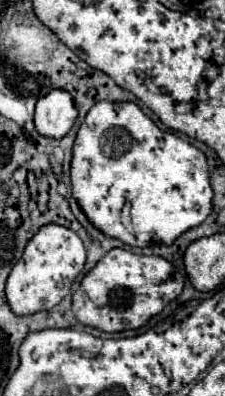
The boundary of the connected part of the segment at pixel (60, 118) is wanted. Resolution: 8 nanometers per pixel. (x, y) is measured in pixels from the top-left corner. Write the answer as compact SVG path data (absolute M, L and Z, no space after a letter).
M53 89L35 105L35 129L45 137L65 137L75 119L77 107L73 103L73 97L63 89Z

